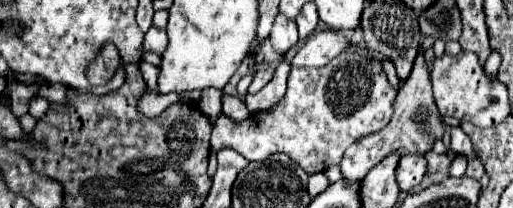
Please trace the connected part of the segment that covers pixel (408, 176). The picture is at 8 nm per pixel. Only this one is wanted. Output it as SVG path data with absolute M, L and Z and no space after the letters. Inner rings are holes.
M402 156L396 168L396 180L398 180L398 188L408 192L414 186L420 184L420 180L424 178L426 172L426 158L424 156Z

